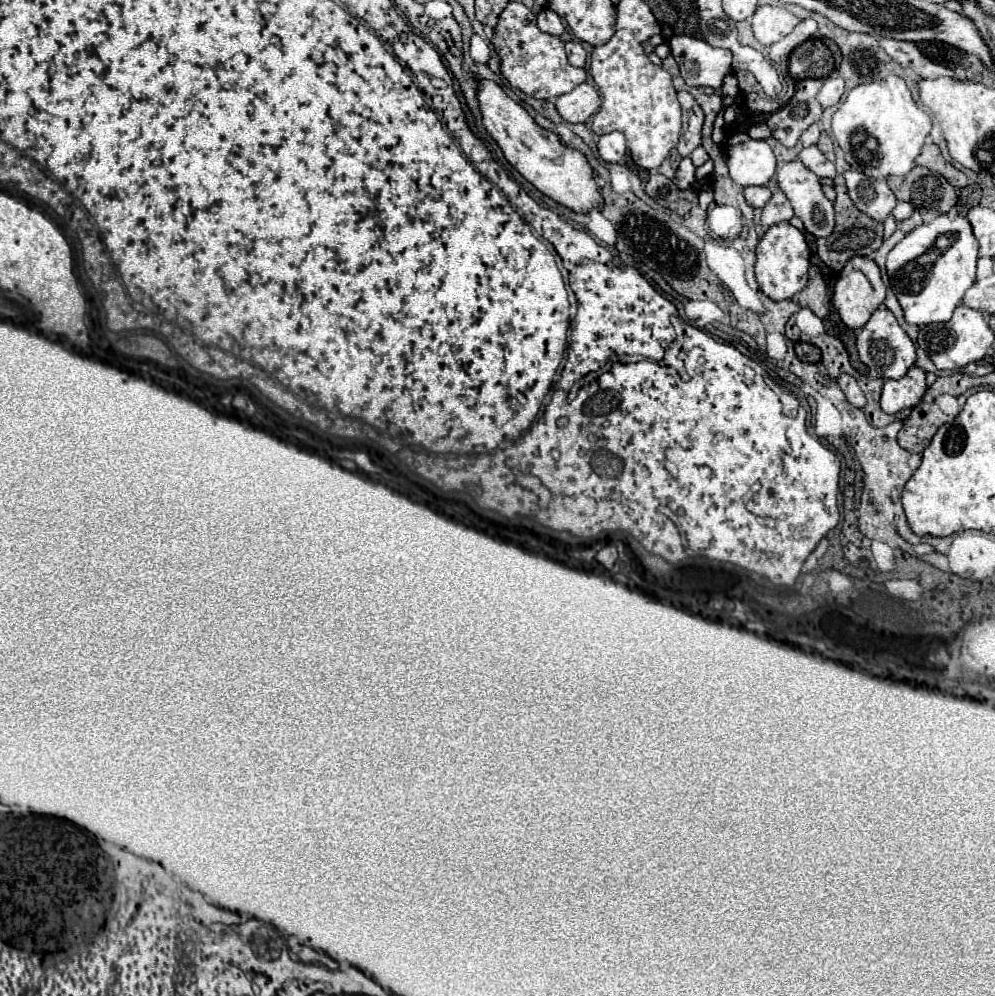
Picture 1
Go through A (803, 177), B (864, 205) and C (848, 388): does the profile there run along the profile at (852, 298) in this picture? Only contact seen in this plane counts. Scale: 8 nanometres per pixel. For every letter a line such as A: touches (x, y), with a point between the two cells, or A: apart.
A: apart
B: apart
C: apart

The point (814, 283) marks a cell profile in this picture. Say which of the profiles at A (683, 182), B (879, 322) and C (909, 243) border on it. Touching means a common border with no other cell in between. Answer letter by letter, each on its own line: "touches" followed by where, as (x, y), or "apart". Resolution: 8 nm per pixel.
A: apart
B: apart
C: apart

